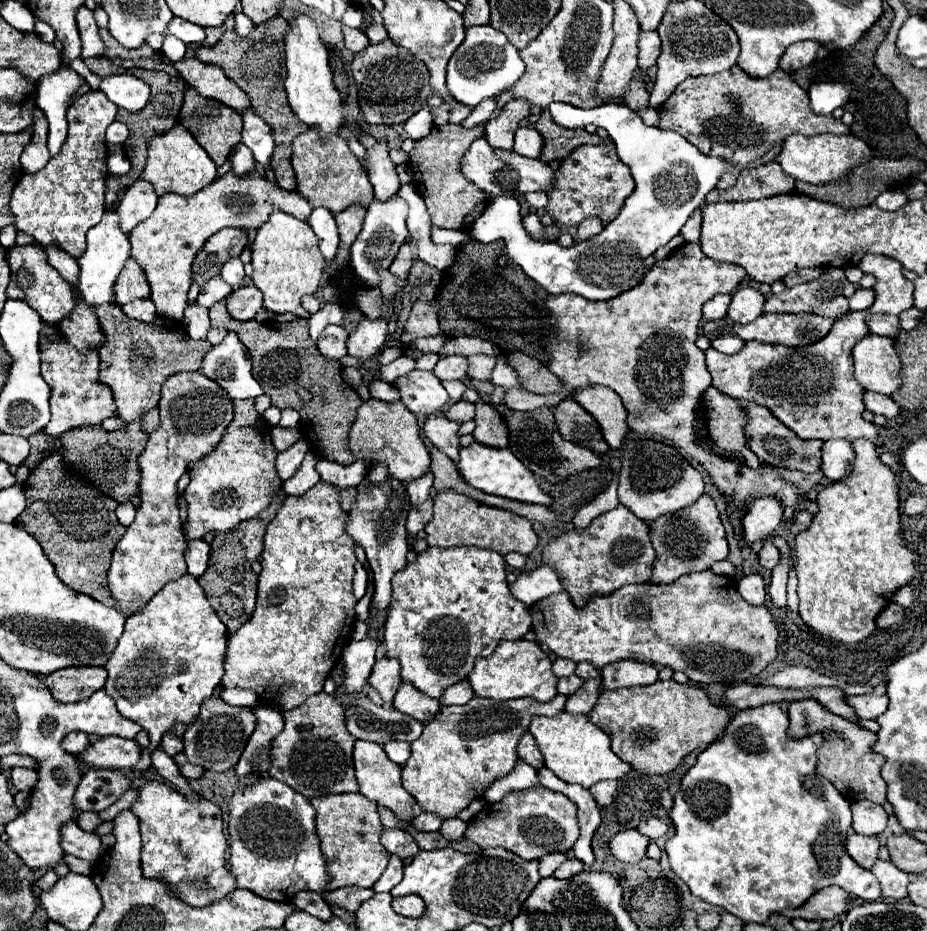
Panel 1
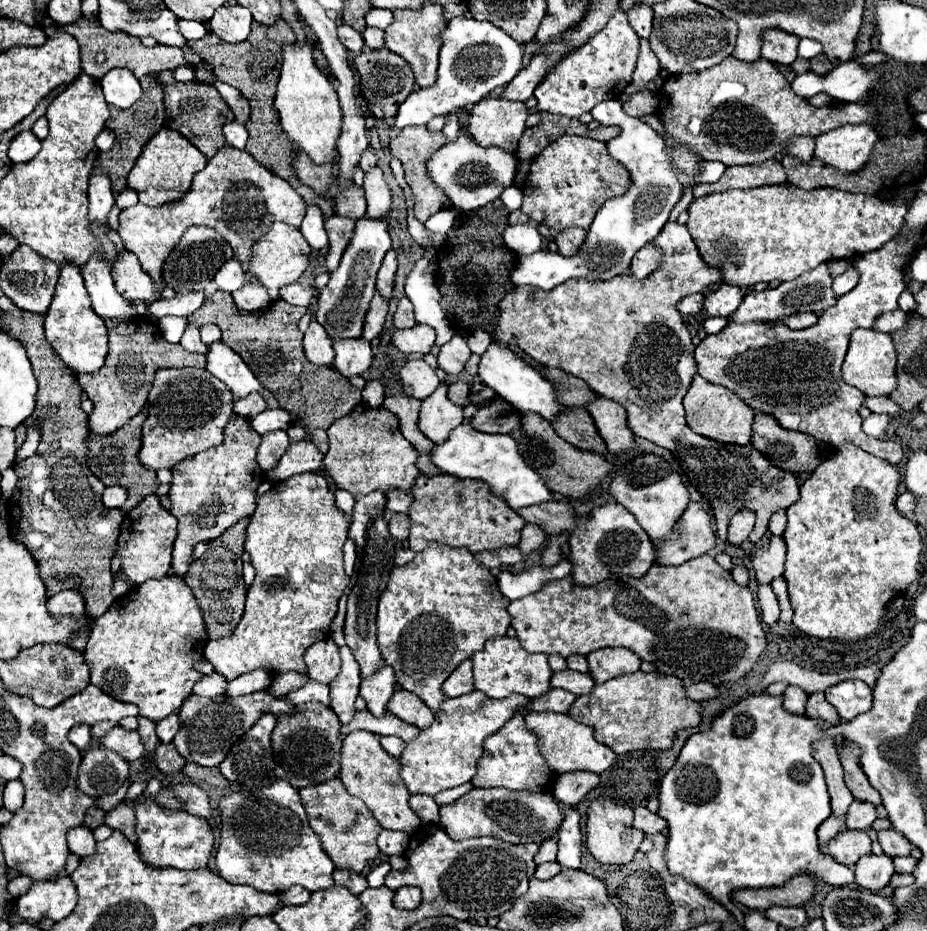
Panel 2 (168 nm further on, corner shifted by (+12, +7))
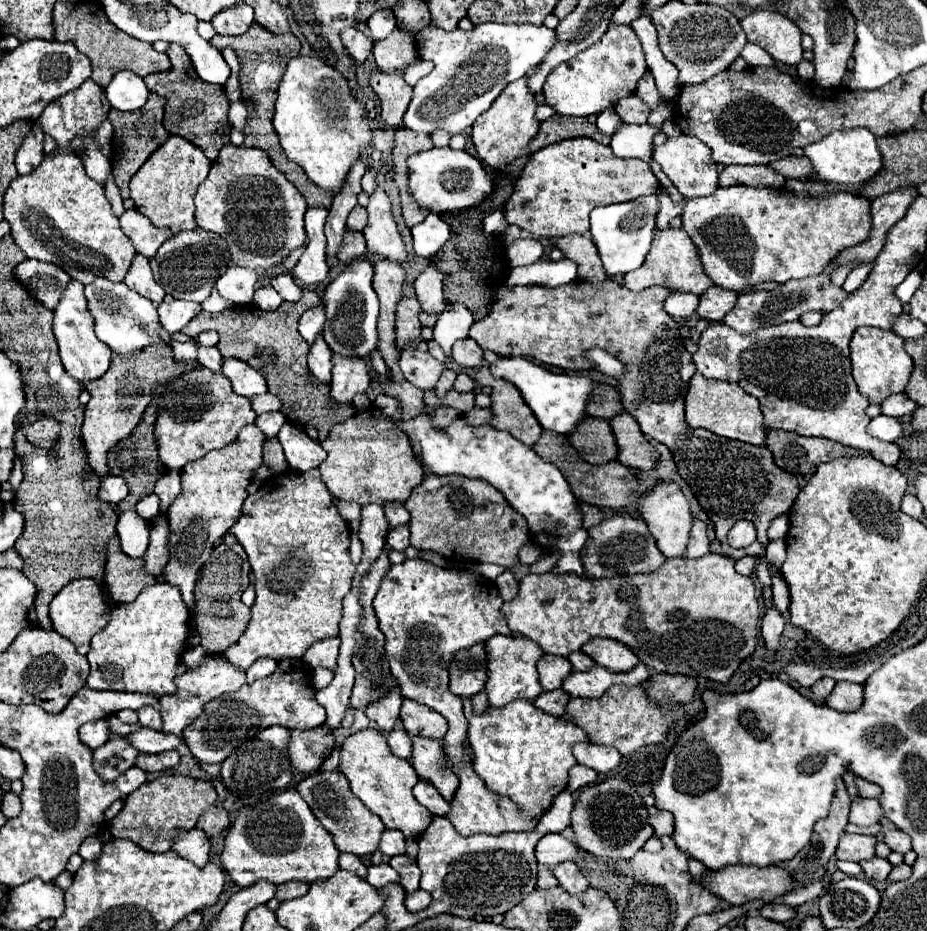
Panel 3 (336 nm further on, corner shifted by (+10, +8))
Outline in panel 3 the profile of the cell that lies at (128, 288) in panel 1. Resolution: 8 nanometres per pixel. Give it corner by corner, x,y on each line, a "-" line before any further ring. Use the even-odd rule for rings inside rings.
138,254
134,258
134,262
132,262
132,266
130,266
124,282
128,284
128,288
136,290
138,294
142,294
144,298
152,300
154,304
160,304
162,298
164,298
164,294
166,294
164,288
154,280
150,264
148,264
148,258
142,256
142,254

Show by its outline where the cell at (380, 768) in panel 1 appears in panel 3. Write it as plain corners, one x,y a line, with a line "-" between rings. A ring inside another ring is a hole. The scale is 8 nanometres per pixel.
376,728
360,730
344,740
344,744
340,746
338,772
342,772
348,778
352,792
368,806
368,810
380,816
386,828
400,830
406,838
416,834
420,836
428,828
432,812
418,804
418,800
412,794
412,788
420,780
414,772
414,766
408,760
394,756
386,744
386,736

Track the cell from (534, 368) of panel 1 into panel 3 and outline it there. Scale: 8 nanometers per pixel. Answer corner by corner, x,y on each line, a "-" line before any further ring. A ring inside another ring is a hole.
600,384
594,394
592,394
592,400
588,404
588,414
594,416
594,418
604,418
604,420
610,420
614,418
616,414
620,414
624,410
622,406
622,400
620,400
620,394
616,392
614,386
610,384

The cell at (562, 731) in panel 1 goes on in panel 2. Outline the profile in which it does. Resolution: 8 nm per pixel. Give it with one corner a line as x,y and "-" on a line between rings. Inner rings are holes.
528,711
524,721
526,721
528,731
536,733
538,749
540,749
542,757
546,759
548,767
552,769
552,773
556,773
556,775
564,775
564,773
572,773
572,771
602,773
616,759
616,753
610,747
606,747
606,745
602,745
594,739
594,729
592,727
574,721
568,713

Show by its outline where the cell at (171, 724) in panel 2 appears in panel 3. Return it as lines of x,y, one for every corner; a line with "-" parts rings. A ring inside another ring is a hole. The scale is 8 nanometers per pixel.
208,654
196,670
186,670
182,676
176,676
174,682
176,682
174,696
160,698
160,714
164,722
162,732
182,736
184,728
188,728
188,724
192,724
202,714
202,708
206,702
244,686
246,672
238,672
236,668
232,668
232,664
222,654

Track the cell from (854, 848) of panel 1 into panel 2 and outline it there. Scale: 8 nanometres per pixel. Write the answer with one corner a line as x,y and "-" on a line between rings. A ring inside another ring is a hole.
844,829
838,833
838,837
834,837
830,843
828,843
828,853
848,865
848,867
854,867
856,861
864,855
870,853
870,837
864,833
864,831
850,831
850,829

